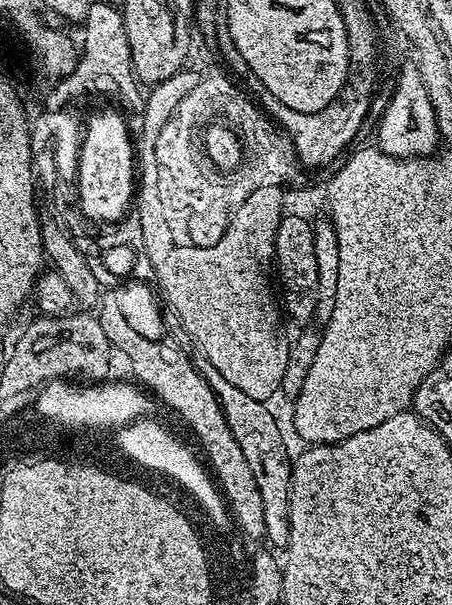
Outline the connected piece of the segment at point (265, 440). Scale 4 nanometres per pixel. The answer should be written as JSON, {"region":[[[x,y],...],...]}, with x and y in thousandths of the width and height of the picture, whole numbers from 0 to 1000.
{"region":[[[436,583],[427,600],[462,635],[513,717],[533,726],[531,740],[540,769],[558,774],[558,787],[566,787],[571,823],[584,840],[586,894],[597,894],[615,906],[631,904],[642,855],[642,780],[646,775],[646,750],[633,745],[637,731],[619,719],[611,698],[586,666],[560,661],[558,655],[542,653],[531,641],[507,633],[454,585]]]}

